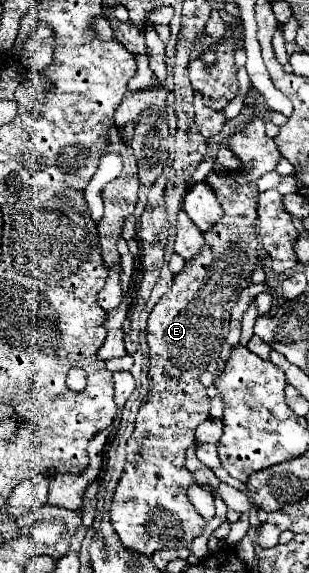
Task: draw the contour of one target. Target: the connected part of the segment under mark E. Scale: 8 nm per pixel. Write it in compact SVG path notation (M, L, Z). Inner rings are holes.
M253 118L241 132L229 136L227 142L229 142L231 152L237 152L237 156L241 158L243 168L233 170L233 172L225 172L223 176L213 174L213 172L211 172L209 176L205 176L205 182L207 182L207 184L211 186L211 190L217 194L217 200L219 200L219 204L221 204L221 208L223 208L225 214L223 214L223 218L221 218L213 228L209 228L209 230L203 234L203 238L205 238L205 246L201 248L201 252L199 252L193 260L185 262L185 268L183 268L179 274L173 276L173 286L169 288L169 292L165 292L165 294L161 296L161 300L153 306L153 310L151 310L151 314L149 314L149 320L147 320L147 346L149 346L149 372L147 372L147 374L149 374L149 392L147 392L147 396L145 396L145 400L143 400L143 404L141 404L141 408L139 408L139 412L137 412L135 430L133 430L133 434L131 434L129 440L127 440L127 460L125 460L125 468L123 468L123 474L121 474L119 484L117 484L117 488L115 488L113 502L111 502L111 510L109 510L111 524L113 524L115 532L119 534L121 542L123 542L127 548L131 548L131 550L133 550L133 546L135 546L135 550L141 552L141 554L145 554L145 556L149 556L149 554L153 554L153 550L161 550L161 548L173 548L173 550L189 548L191 542L203 532L203 528L205 528L205 524L207 524L207 522L195 512L195 508L191 506L191 502L187 500L187 494L185 494L187 488L189 488L191 484L195 484L193 474L185 468L185 450L187 450L191 444L195 444L195 428L197 428L201 422L205 422L205 420L209 418L209 398L207 398L207 394L205 394L205 388L199 384L199 376L207 370L209 362L215 362L215 360L219 358L221 344L225 342L225 338L227 338L227 334L229 334L229 316L231 316L231 310L233 310L233 306L237 304L237 296L239 296L239 292L251 284L251 272L255 270L255 264L257 264L257 260L259 260L259 240L257 240L257 230L255 230L255 220L257 220L257 194L259 194L259 192L257 192L255 180L261 178L265 172L275 170L275 166L277 166L277 162L279 162L279 158L281 158L281 152L277 152L275 142L273 142L271 138L265 136L265 128L263 128L263 120L261 120L261 118ZM247 164L253 164L253 168L247 170L247 168L245 168Z

